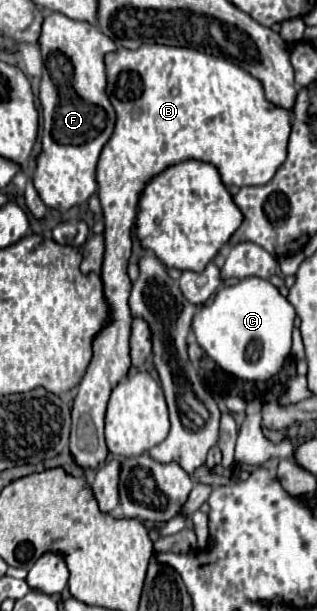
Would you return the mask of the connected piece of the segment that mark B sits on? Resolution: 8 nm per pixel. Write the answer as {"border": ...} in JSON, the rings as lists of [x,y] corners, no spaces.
{"border":[[[143,43],[143,47],[139,49],[117,49],[113,51],[111,55],[107,55],[105,59],[105,67],[107,67],[107,97],[111,99],[111,105],[115,107],[115,113],[117,113],[117,121],[115,121],[115,131],[111,135],[111,139],[107,141],[107,145],[103,147],[101,151],[101,157],[99,157],[99,163],[97,163],[97,195],[101,199],[101,209],[103,209],[103,217],[105,217],[105,257],[103,257],[103,267],[101,267],[101,279],[103,279],[103,295],[107,299],[107,305],[109,305],[109,323],[95,335],[93,339],[93,359],[87,367],[87,373],[83,377],[83,381],[79,383],[79,393],[75,397],[75,405],[73,405],[73,427],[71,427],[71,453],[75,457],[75,461],[81,465],[81,467],[91,467],[91,469],[97,469],[105,457],[107,457],[107,445],[105,445],[105,437],[103,437],[103,419],[105,419],[105,409],[107,409],[107,401],[109,401],[109,395],[113,391],[113,387],[127,375],[129,367],[131,367],[131,359],[129,359],[129,333],[131,333],[131,311],[129,311],[129,305],[127,305],[127,299],[129,299],[129,291],[131,291],[131,281],[129,281],[129,275],[127,275],[127,261],[129,261],[129,255],[131,255],[131,227],[135,223],[135,215],[137,215],[137,203],[139,203],[139,195],[145,187],[145,183],[159,175],[165,167],[169,165],[175,165],[175,163],[181,163],[181,161],[187,161],[187,159],[197,159],[197,161],[205,161],[205,163],[211,163],[217,167],[219,175],[221,175],[221,181],[229,187],[229,185],[237,185],[237,187],[243,187],[243,185],[265,185],[271,181],[271,177],[275,175],[275,171],[281,167],[281,163],[285,161],[287,157],[287,139],[289,139],[289,133],[291,133],[291,123],[289,123],[289,111],[281,109],[281,107],[275,107],[271,105],[265,95],[263,95],[263,87],[261,83],[249,75],[247,71],[243,71],[239,65],[231,63],[231,61],[225,61],[223,57],[213,57],[213,55],[205,55],[201,51],[195,51],[195,49],[189,49],[189,47],[169,47],[169,45],[159,45],[159,43],[153,43],[153,45],[147,45]]]}

